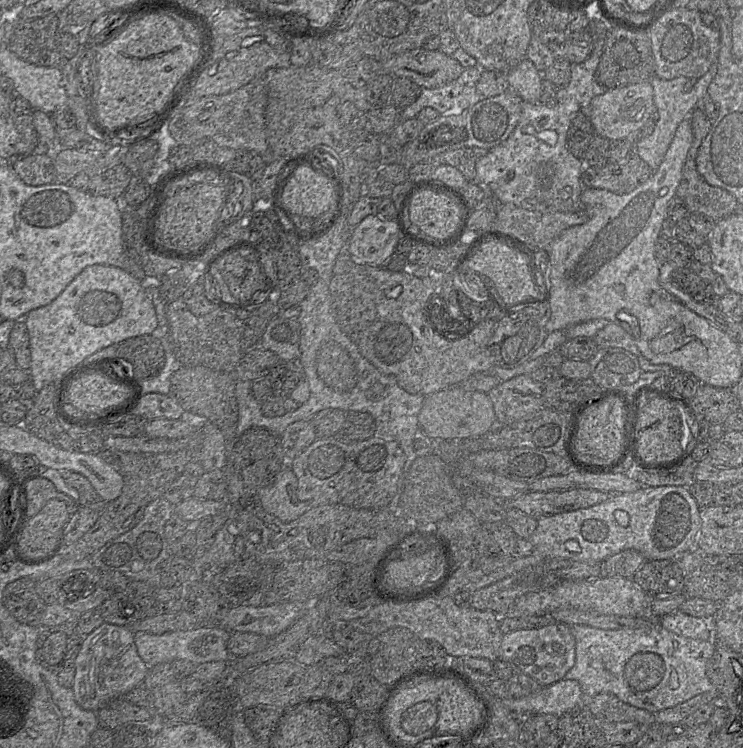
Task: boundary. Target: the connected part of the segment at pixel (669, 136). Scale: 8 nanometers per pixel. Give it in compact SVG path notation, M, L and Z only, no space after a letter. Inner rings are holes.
M715 62L702 77L695 81L695 84L690 91L684 91L684 85L690 80L690 78L684 76L679 76L669 80L653 76L650 79L654 92L657 121L653 132L649 136L634 142L634 152L639 155L639 157L643 159L652 170L656 170L663 161L679 124L685 118L689 117L695 108L701 107L702 103L705 100L708 100L707 89L714 79L717 70L718 63Z

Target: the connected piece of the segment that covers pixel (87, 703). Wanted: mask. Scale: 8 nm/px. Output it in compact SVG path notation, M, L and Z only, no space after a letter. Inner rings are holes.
M103 622L88 635L74 662L73 692L78 705L97 712L109 701L119 698L142 685L148 666L137 653L134 633L125 625Z

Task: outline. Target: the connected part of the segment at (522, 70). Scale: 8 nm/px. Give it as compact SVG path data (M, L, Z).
M528 58L507 72L509 88L524 102L538 103L541 96L543 75Z

